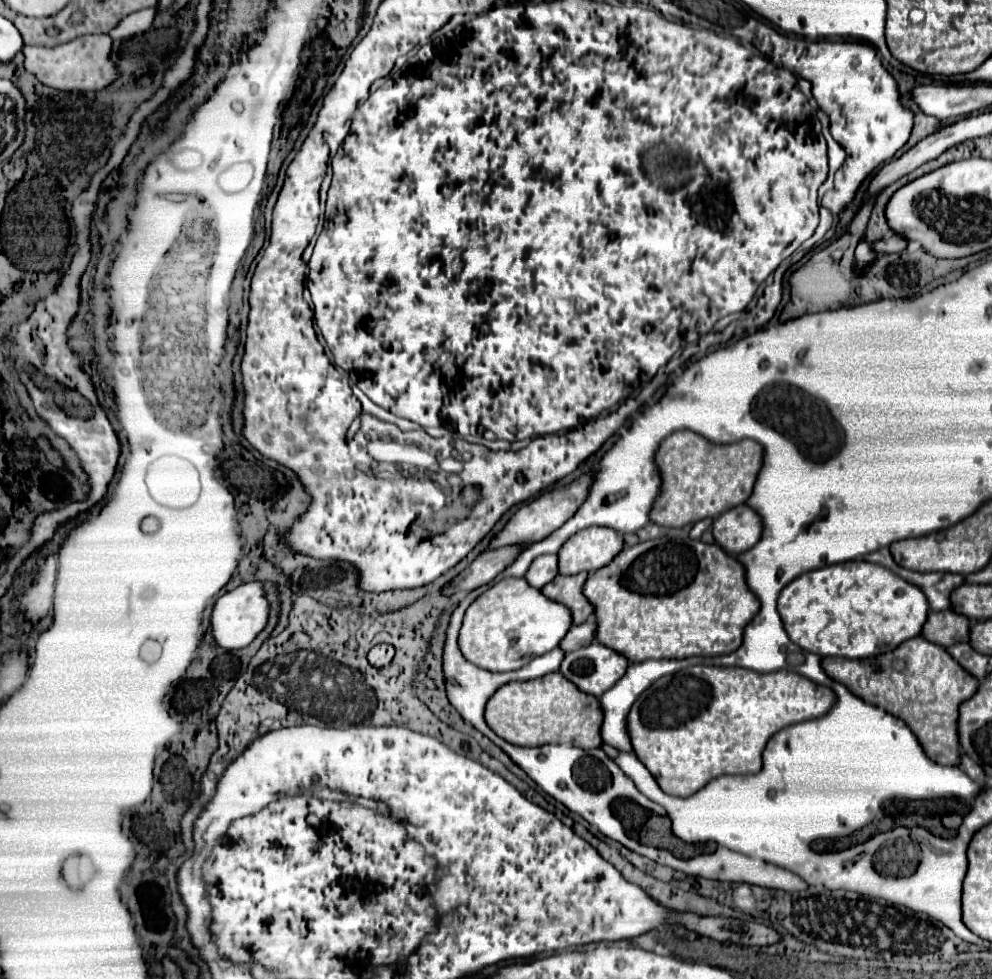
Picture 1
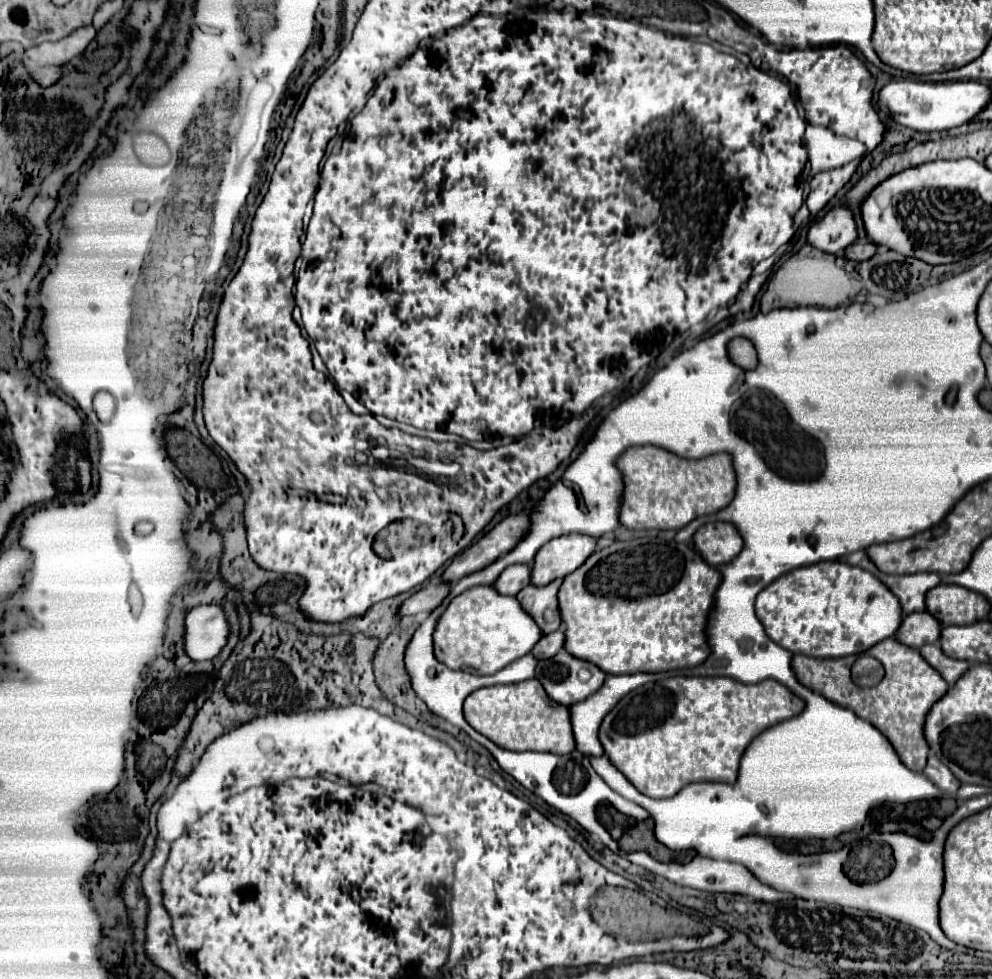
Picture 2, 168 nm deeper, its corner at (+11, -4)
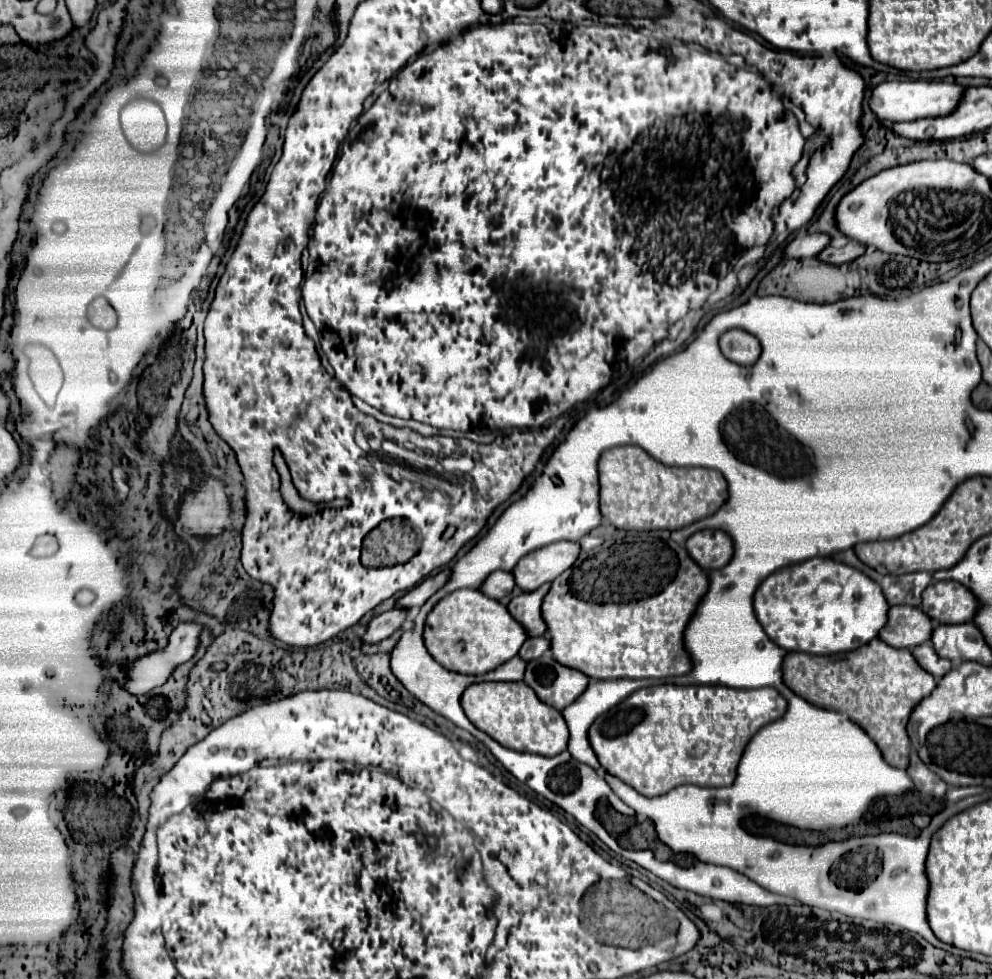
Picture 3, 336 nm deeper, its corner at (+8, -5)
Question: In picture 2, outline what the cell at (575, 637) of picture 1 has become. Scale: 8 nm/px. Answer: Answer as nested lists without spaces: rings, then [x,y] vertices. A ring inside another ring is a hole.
[[[563,626],[557,628],[555,632],[543,636],[537,646],[533,646],[531,654],[535,658],[551,658],[553,654],[557,654],[561,648],[563,648],[563,642],[565,642],[565,634],[563,634]]]

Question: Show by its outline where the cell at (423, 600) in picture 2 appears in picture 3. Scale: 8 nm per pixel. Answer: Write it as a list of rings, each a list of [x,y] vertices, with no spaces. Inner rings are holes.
[[[394,607],[378,617],[374,617],[368,625],[368,633],[362,637],[364,643],[378,643],[386,637],[390,637],[404,621],[406,621],[408,609],[406,607]]]

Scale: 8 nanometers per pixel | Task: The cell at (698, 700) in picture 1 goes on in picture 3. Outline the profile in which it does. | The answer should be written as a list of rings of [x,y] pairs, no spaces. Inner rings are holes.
[[[654,685],[634,691],[612,711],[600,715],[590,727],[590,743],[596,751],[602,769],[616,775],[644,797],[658,797],[678,785],[704,785],[704,787],[726,787],[736,779],[738,761],[746,743],[756,731],[786,711],[786,699],[774,687],[762,689],[732,689],[724,685]]]

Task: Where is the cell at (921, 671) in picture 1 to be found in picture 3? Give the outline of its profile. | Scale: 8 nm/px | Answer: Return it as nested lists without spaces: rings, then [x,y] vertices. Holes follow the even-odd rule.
[[[872,639],[872,643],[866,643],[856,651],[848,651],[848,653],[840,653],[840,655],[822,655],[820,657],[820,655],[792,651],[786,655],[786,659],[782,663],[782,673],[784,673],[784,683],[792,691],[796,691],[796,695],[800,695],[802,699],[810,701],[816,707],[836,709],[836,711],[844,713],[848,719],[858,723],[876,741],[884,759],[892,767],[908,769],[908,755],[910,755],[910,739],[906,733],[908,717],[912,715],[914,707],[936,689],[934,677],[916,663],[912,651],[888,647],[882,639]]]

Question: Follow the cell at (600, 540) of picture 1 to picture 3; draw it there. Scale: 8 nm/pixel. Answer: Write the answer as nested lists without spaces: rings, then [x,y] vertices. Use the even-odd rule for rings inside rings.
[[[558,541],[548,547],[536,549],[520,559],[514,567],[516,585],[524,591],[534,591],[544,583],[554,581],[568,567],[572,567],[576,555],[580,555],[580,543],[572,541]]]

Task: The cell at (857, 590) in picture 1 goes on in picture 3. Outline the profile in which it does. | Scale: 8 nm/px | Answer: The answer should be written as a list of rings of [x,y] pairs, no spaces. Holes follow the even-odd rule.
[[[814,557],[790,567],[782,567],[780,571],[774,571],[770,577],[766,577],[754,593],[754,611],[766,635],[786,651],[810,649],[806,653],[812,655],[854,651],[872,641],[874,637],[878,637],[884,623],[888,623],[888,607],[890,605],[884,599],[884,593],[880,591],[880,587],[876,587],[876,583],[872,583],[872,579],[868,579],[854,567],[838,563],[830,557]]]

